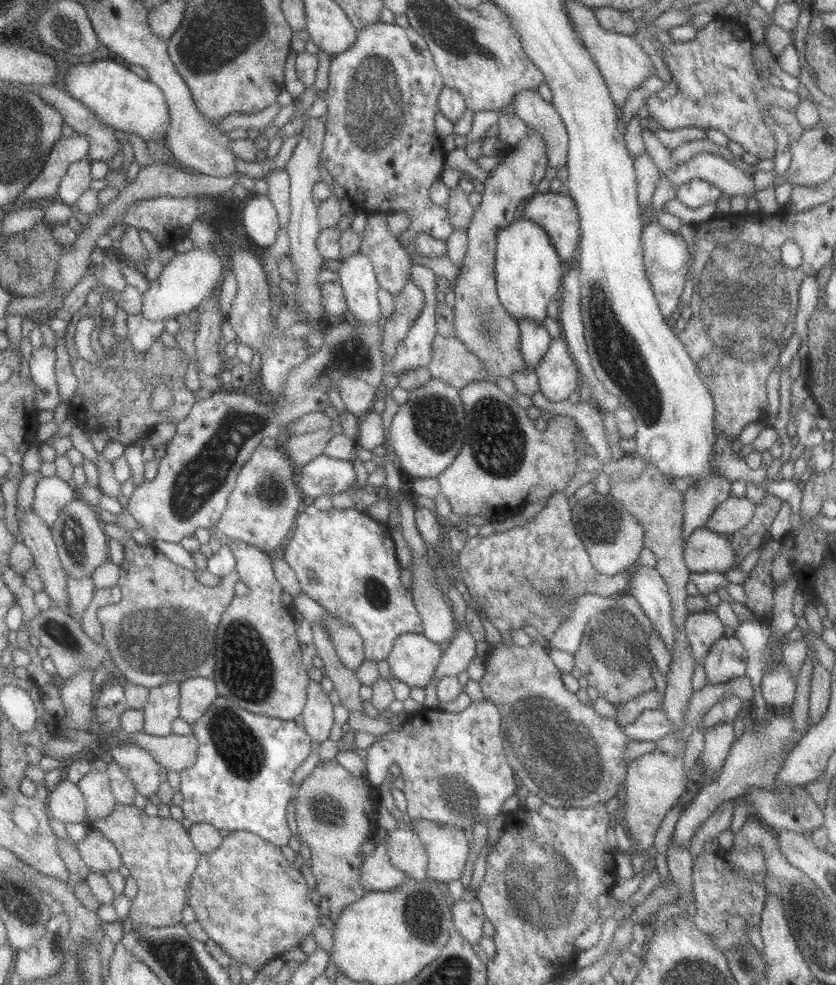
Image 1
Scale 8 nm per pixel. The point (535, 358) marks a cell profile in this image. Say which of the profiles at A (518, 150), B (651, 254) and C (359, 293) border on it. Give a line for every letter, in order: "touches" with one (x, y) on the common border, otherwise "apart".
A: touches (521, 345)
B: apart
C: apart

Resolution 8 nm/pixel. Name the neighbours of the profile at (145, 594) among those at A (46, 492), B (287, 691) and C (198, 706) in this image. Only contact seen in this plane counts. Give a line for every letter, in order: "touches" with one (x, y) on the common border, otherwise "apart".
A: apart
B: touches (216, 638)
C: touches (197, 676)

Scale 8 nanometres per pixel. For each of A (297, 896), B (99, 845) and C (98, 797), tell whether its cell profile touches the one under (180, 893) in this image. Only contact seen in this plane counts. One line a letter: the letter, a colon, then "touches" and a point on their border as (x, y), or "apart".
A: touches (192, 877)
B: touches (110, 841)
C: touches (104, 817)

